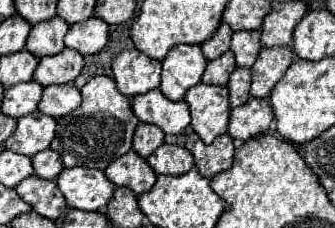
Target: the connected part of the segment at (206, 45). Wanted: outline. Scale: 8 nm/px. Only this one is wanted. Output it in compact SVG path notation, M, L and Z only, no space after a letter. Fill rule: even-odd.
M222 22L222 24L216 28L216 32L214 32L206 42L200 44L200 50L202 50L202 54L204 54L208 60L218 58L220 54L228 52L228 48L230 48L230 38L232 38L232 30L230 30L228 24Z

